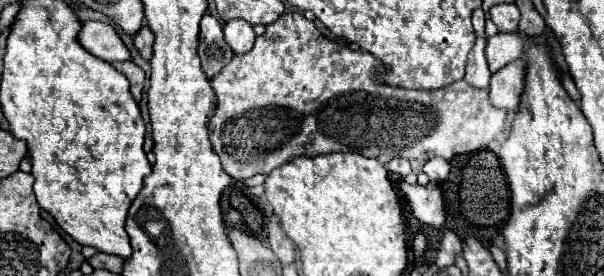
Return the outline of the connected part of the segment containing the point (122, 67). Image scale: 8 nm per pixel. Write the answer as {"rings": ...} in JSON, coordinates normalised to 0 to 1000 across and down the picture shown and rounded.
{"rings":[[[190,221],[190,228],[184,228],[184,236],[214,286],[214,301],[217,301],[217,337],[220,337],[220,351],[230,366],[230,359],[233,359],[237,293],[240,293],[240,264],[237,264],[220,221]]]}

